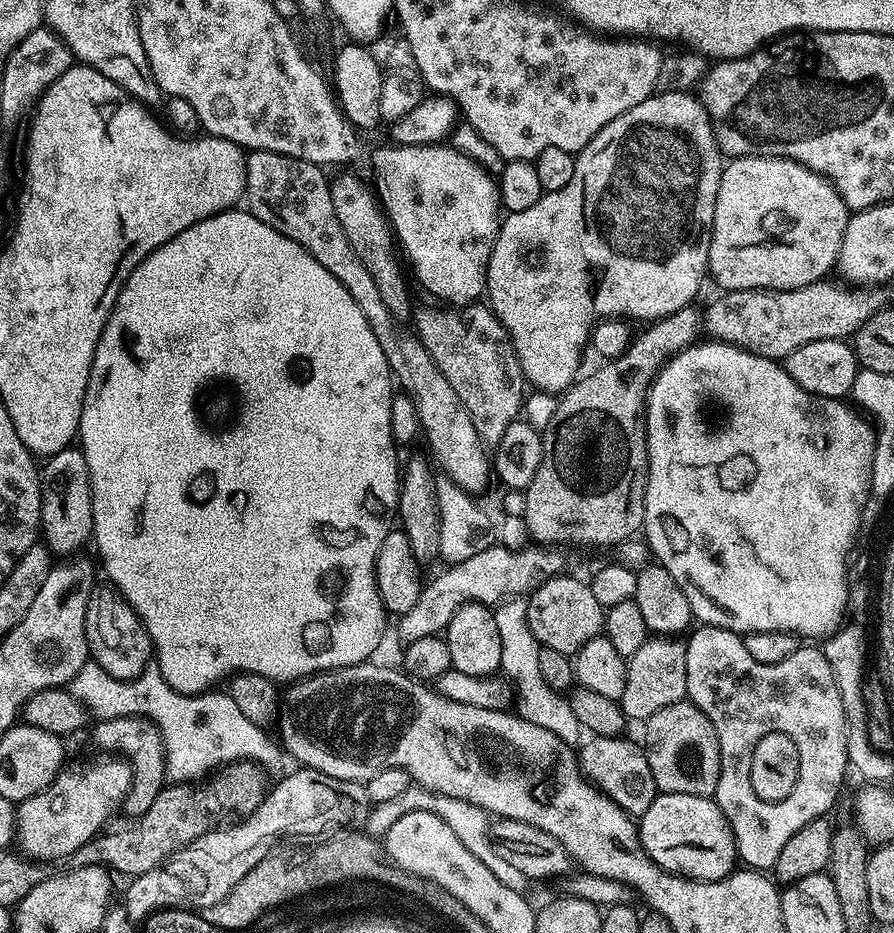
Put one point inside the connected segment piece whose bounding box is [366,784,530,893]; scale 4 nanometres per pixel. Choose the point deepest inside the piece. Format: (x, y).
(471, 825)

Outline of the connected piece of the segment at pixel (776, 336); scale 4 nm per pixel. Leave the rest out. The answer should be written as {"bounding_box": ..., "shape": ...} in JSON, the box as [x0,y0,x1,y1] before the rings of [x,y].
{"bounding_box":[702,282,878,362],"shape":[[[829,282],[811,284],[805,288],[794,288],[790,292],[779,290],[749,290],[746,292],[725,291],[708,309],[702,312],[702,328],[708,331],[713,341],[732,344],[747,352],[758,354],[762,358],[782,362],[798,346],[806,346],[806,342],[819,340],[839,340],[851,337],[866,322],[878,307],[878,301],[871,296],[871,291],[855,290],[853,287],[835,288]]]}

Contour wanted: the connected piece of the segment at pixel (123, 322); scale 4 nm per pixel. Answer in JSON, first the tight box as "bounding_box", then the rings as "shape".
{"bounding_box":[78,210,402,696],"shape":[[[229,210],[219,212],[197,224],[191,224],[182,230],[170,242],[158,246],[144,259],[139,266],[126,278],[118,298],[114,302],[112,312],[108,316],[106,326],[98,338],[98,346],[94,350],[94,362],[90,370],[90,378],[84,395],[84,409],[80,415],[78,447],[86,458],[86,466],[90,470],[90,486],[92,487],[92,509],[94,510],[94,526],[92,540],[100,551],[100,560],[104,563],[104,572],[112,587],[116,588],[130,602],[130,606],[138,614],[138,618],[146,626],[152,639],[154,664],[160,669],[162,678],[170,682],[174,690],[187,696],[199,696],[217,687],[216,684],[227,681],[238,672],[253,672],[277,682],[295,682],[306,676],[315,676],[317,672],[329,672],[332,668],[345,668],[351,664],[363,664],[371,661],[384,636],[384,603],[378,594],[376,585],[376,559],[382,546],[382,538],[393,531],[394,521],[398,516],[400,502],[400,478],[402,464],[396,461],[398,445],[390,434],[390,402],[394,395],[394,373],[386,362],[386,354],[382,354],[382,346],[378,346],[378,338],[374,338],[374,330],[370,330],[370,322],[366,322],[366,314],[358,310],[358,302],[350,298],[350,290],[318,262],[298,242],[286,238],[286,234],[278,234],[266,222],[253,216],[247,210]]]}

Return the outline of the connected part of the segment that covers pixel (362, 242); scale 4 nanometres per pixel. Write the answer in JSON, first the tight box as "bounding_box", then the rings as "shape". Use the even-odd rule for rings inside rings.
{"bounding_box":[330,176,414,326],"shape":[[[340,176],[330,183],[334,214],[338,214],[342,230],[346,230],[346,242],[350,242],[354,254],[362,258],[362,266],[370,270],[370,278],[374,278],[374,287],[378,289],[378,294],[382,294],[382,302],[390,312],[390,318],[398,325],[408,326],[414,320],[412,296],[408,293],[408,284],[404,281],[404,274],[392,250],[394,234],[390,229],[390,223],[379,204],[377,195],[372,190],[371,192],[356,176]]]}

